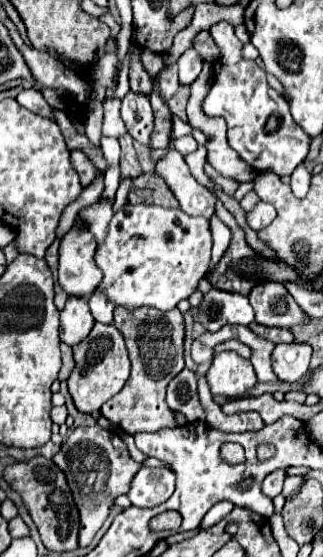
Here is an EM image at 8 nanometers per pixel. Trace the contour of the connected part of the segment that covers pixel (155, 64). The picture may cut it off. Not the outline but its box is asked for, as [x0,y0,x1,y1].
[141,49,163,78]

